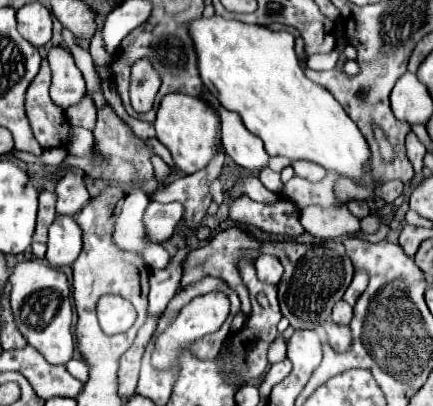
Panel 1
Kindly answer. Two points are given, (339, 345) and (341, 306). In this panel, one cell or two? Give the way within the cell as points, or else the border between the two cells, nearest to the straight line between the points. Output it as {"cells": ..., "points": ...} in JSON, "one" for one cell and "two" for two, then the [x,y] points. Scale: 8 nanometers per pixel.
{"cells":"two","points":[[330,320],[335,321],[337,324],[350,325]]}

